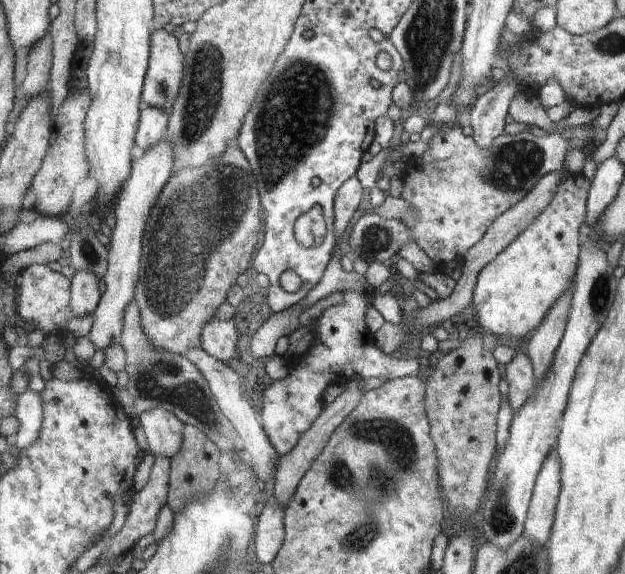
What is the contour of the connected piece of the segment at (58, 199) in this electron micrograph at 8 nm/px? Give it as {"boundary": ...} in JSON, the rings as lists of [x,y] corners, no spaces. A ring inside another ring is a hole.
{"boundary":[[[73,90],[71,96],[67,98],[67,102],[54,118],[55,126],[53,138],[51,138],[51,149],[34,182],[34,190],[37,194],[36,207],[42,215],[68,218],[69,208],[74,202],[77,187],[88,177],[86,121],[90,104],[91,98],[88,90],[76,93]]]}

